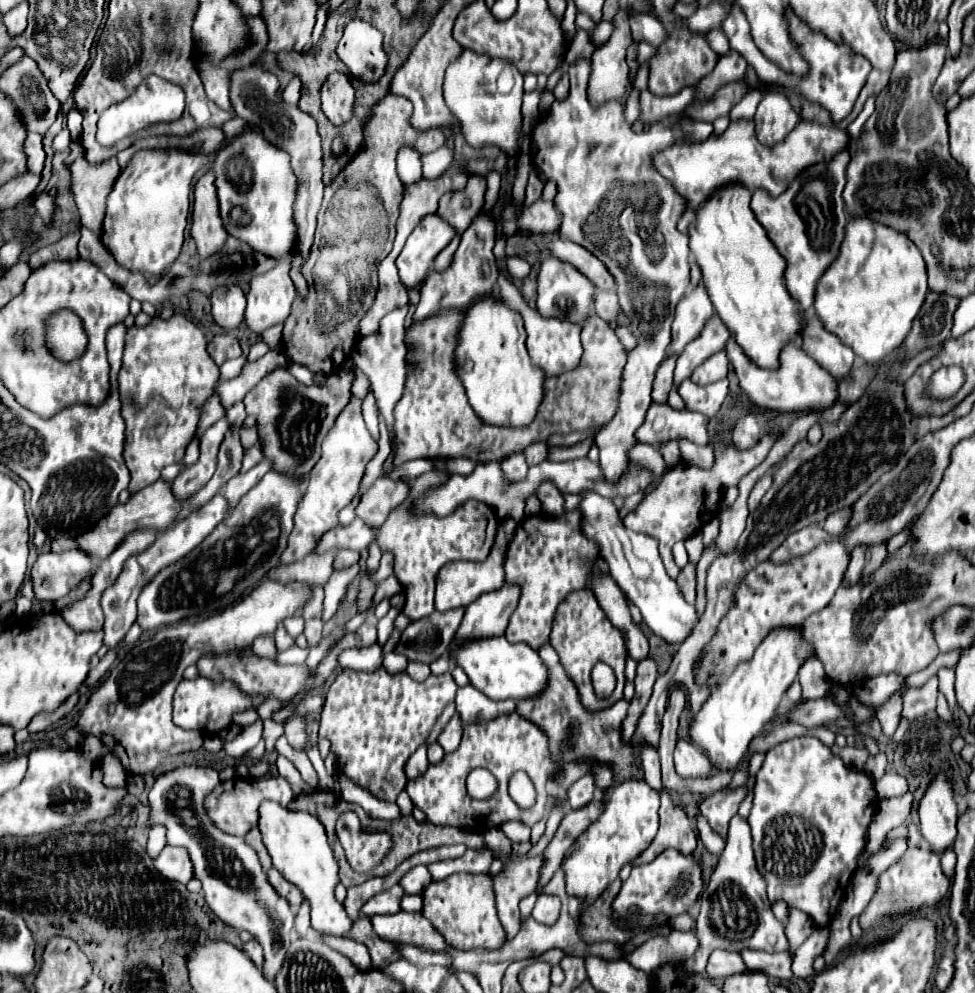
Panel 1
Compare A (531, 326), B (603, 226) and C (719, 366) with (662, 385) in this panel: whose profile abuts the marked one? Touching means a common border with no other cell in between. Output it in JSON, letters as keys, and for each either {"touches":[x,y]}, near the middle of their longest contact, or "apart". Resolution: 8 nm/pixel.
{"A":"apart","B":{"touches":[654,378]},"C":"apart"}

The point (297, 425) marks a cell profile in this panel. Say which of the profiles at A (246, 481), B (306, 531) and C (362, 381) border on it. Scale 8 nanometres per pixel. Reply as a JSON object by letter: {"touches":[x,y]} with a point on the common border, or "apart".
{"A":{"touches":[269,462]},"B":{"touches":[326,434]},"C":{"touches":[351,384]}}

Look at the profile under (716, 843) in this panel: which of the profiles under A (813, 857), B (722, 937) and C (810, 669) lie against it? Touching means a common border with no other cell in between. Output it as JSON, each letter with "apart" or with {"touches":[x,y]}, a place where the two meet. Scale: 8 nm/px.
{"A":"apart","B":{"touches":[723,847]},"C":"apart"}

